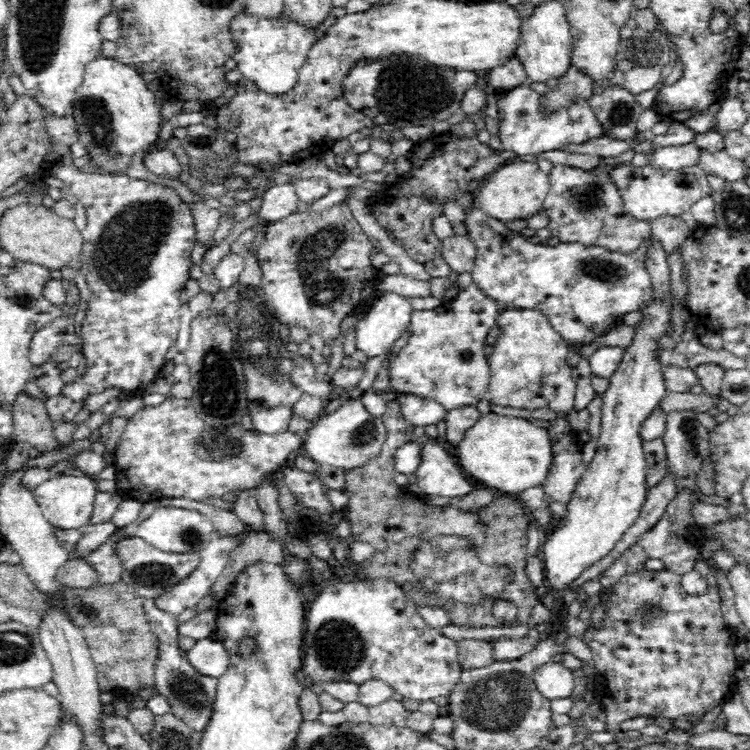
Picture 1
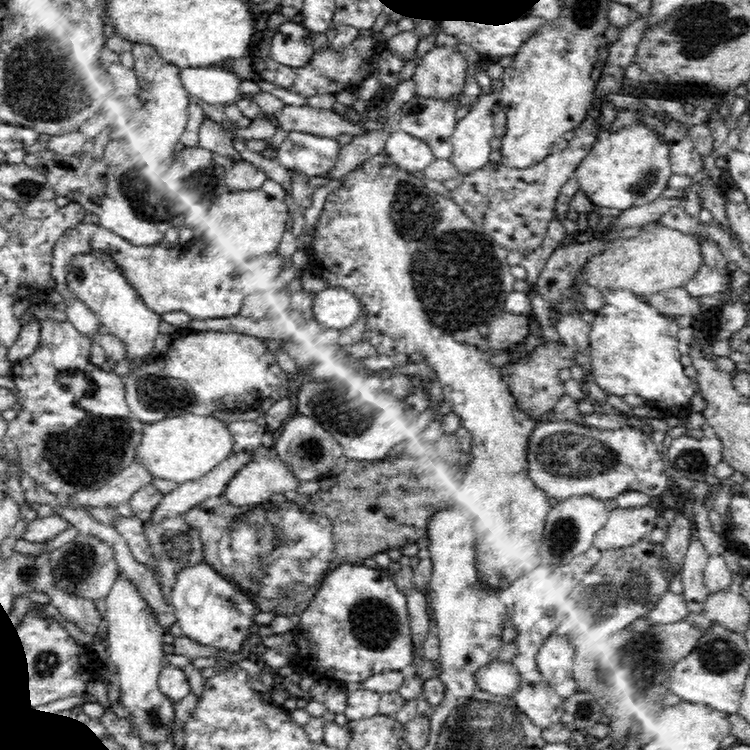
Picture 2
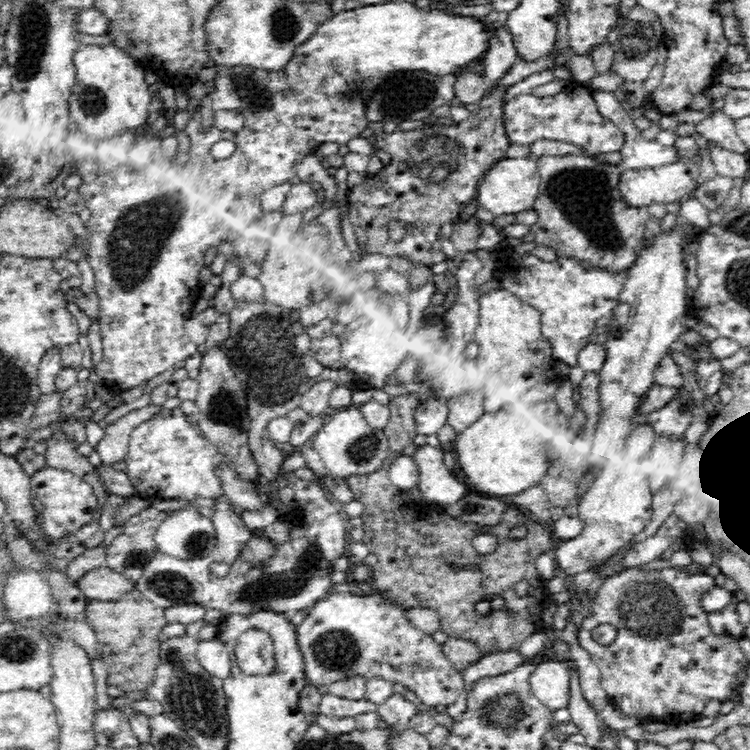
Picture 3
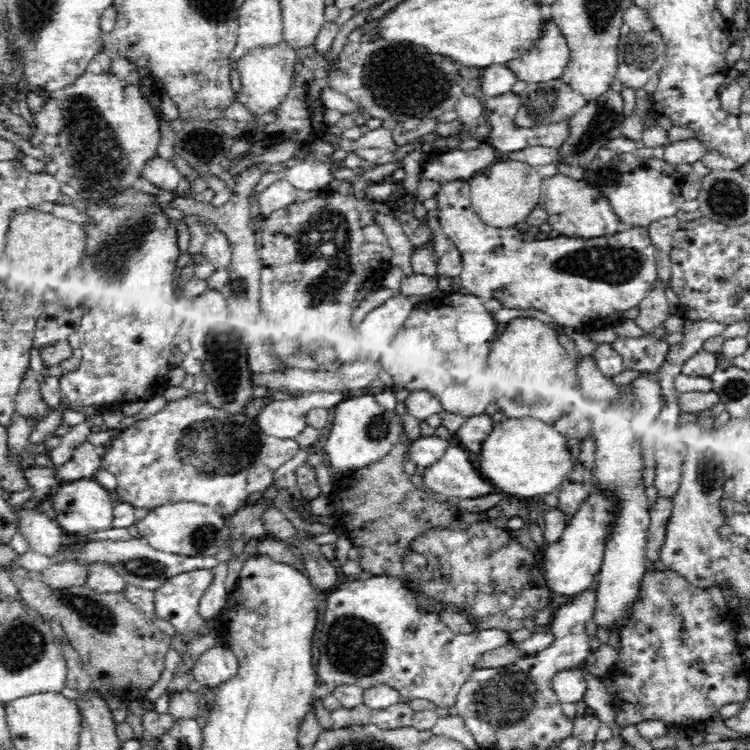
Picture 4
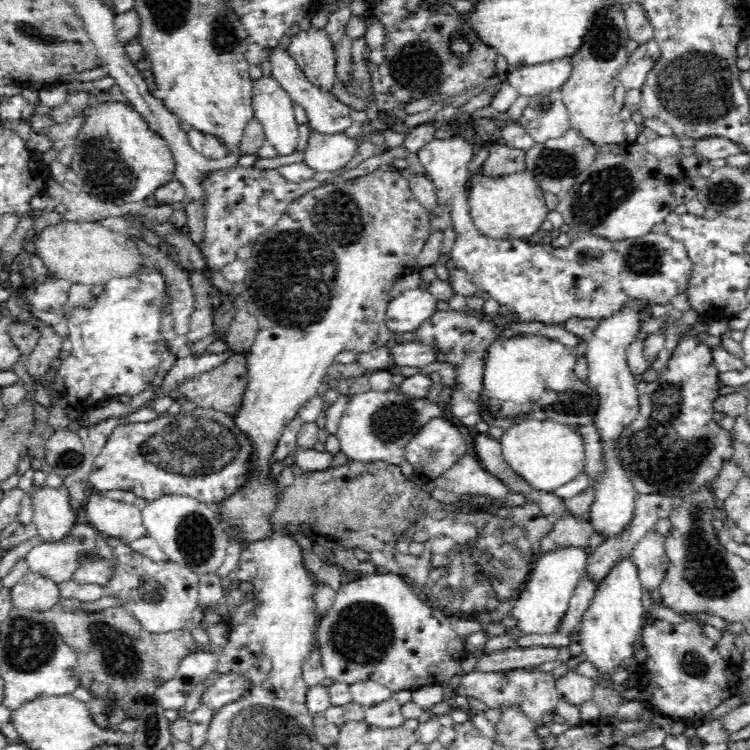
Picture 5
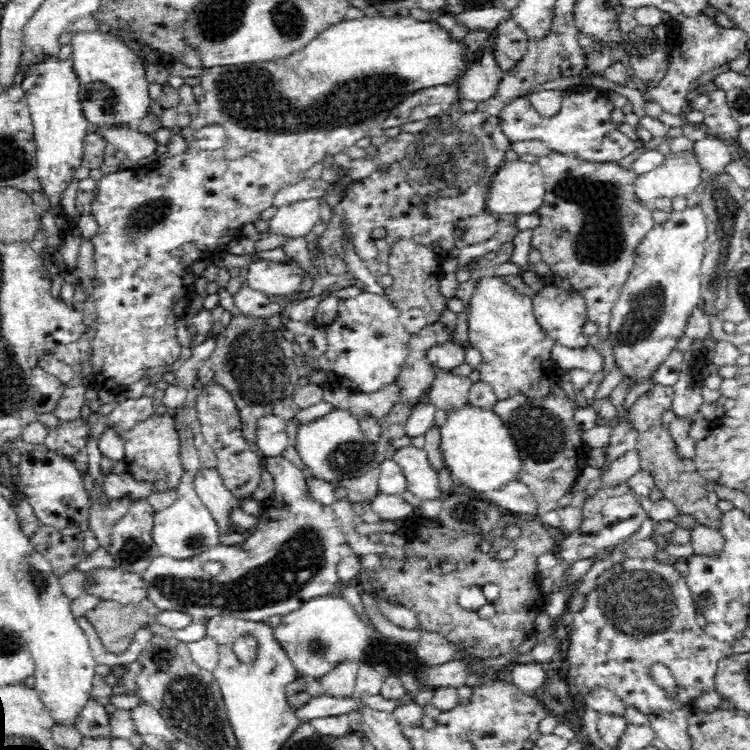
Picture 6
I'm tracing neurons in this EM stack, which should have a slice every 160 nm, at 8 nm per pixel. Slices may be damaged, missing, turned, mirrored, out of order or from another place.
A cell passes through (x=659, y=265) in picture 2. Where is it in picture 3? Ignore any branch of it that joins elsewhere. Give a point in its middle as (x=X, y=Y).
(x=23, y=229)

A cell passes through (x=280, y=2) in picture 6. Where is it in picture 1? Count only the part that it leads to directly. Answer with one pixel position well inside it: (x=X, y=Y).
(x=270, y=51)

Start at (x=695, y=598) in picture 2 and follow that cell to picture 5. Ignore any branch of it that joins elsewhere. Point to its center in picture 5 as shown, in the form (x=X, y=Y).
(x=52, y=514)

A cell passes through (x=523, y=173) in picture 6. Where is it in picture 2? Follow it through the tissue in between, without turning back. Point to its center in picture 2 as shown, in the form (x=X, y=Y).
(x=249, y=223)

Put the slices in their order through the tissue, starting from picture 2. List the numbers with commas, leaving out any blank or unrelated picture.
2, 5, 4, 1, 3, 6

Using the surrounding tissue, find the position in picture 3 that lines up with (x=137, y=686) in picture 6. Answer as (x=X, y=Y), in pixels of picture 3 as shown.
(x=144, y=690)

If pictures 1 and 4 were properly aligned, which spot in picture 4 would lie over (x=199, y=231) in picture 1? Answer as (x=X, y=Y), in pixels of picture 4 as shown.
(x=192, y=229)

